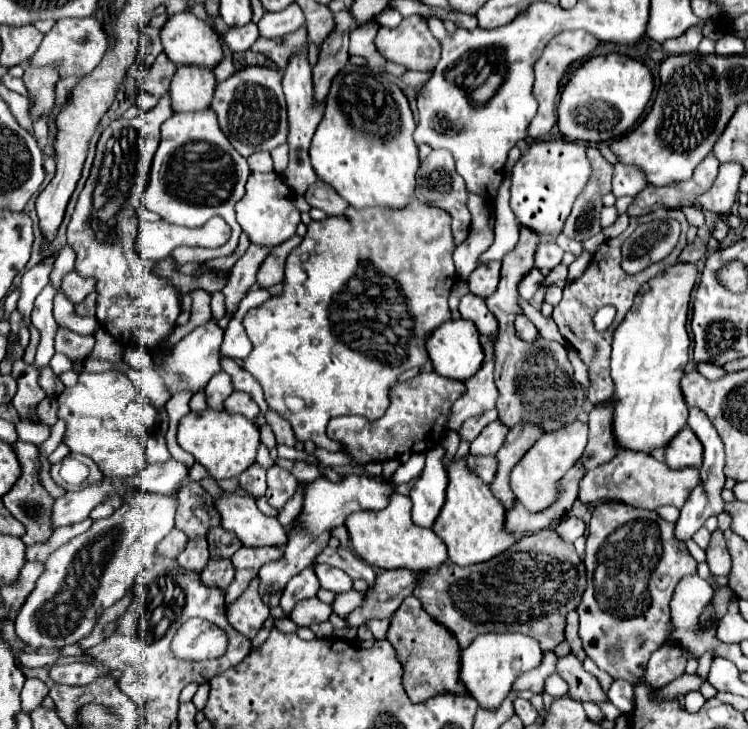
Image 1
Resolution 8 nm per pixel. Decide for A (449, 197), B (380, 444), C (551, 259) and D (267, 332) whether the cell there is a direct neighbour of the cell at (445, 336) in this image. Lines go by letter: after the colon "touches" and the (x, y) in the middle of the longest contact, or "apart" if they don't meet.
A: apart
B: touches (447, 377)
C: apart
D: touches (430, 334)

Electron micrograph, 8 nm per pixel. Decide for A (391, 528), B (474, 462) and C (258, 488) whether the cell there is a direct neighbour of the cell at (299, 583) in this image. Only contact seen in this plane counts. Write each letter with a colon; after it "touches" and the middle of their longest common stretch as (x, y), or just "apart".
A: apart
B: apart
C: apart

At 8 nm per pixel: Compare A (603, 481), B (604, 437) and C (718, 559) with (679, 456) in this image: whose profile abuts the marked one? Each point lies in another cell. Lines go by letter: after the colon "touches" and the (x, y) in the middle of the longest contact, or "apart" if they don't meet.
A: touches (680, 468)
B: apart
C: apart

